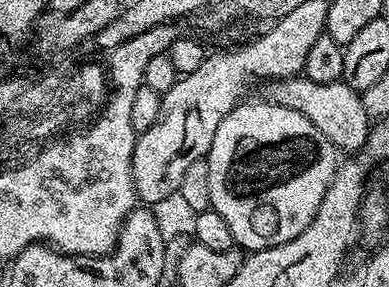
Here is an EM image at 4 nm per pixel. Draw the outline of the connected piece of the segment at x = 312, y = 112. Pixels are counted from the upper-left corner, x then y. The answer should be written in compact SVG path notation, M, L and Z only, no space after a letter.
M303 76L277 78L265 86L268 87L265 88L263 97L267 101L282 108L290 108L294 112L302 112L302 116L306 116L306 120L310 120L310 124L314 124L314 128L318 128L318 132L322 132L322 136L326 136L326 140L330 140L337 151L352 156L364 147L370 119L360 99L361 91L350 88L343 80L318 84Z

